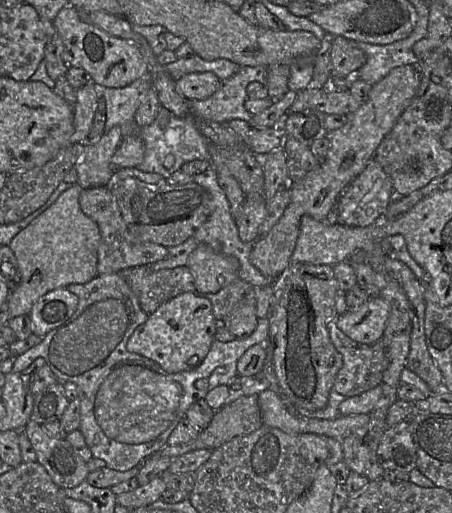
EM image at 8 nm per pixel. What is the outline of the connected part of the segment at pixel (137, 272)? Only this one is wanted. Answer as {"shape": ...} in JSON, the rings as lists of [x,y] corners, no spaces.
{"shape":[[[136,266],[119,273],[137,297],[141,309],[149,315],[184,292],[198,293],[194,274],[187,266],[161,270]]]}

